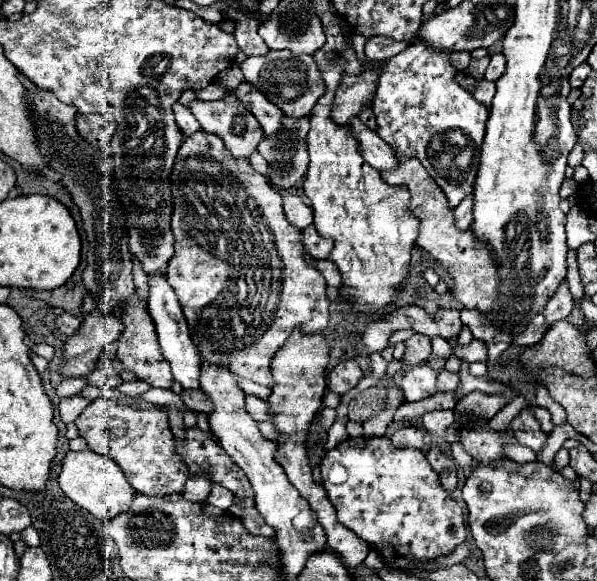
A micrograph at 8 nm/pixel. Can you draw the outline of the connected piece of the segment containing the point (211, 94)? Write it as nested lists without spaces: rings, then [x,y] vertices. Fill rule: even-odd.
[[[212,83],[208,85],[205,89],[194,89],[196,96],[199,100],[206,101],[215,101],[224,98],[228,93],[229,90],[219,86],[216,83]]]

